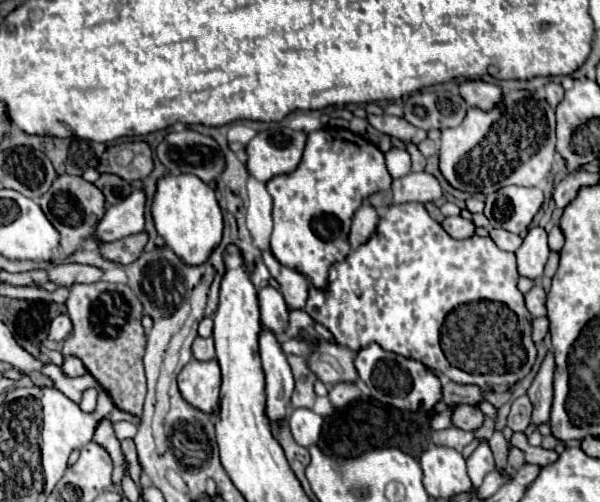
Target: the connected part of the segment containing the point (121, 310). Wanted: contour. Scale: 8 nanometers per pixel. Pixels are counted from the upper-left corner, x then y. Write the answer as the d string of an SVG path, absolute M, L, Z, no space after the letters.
M97 281L93 285L71 285L65 305L73 323L73 333L65 339L63 353L81 357L87 371L107 391L115 407L141 417L147 395L143 371L147 335L141 325L141 301L131 293L129 285Z

